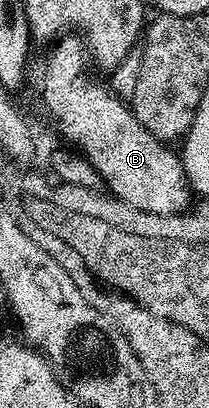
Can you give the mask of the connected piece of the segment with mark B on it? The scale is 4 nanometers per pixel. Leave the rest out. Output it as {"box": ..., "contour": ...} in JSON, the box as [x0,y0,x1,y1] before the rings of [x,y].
{"box":[41,44,191,215],"contour":[[[54,44],[41,71],[41,103],[57,119],[57,127],[66,139],[97,170],[98,180],[106,183],[108,194],[140,211],[160,215],[178,215],[191,206],[189,179],[180,154],[172,146],[156,139],[133,116],[130,104],[113,94],[104,82],[91,79],[81,70],[87,57],[77,45]]]}

